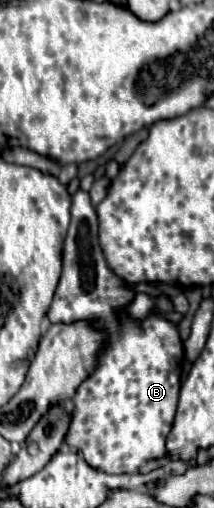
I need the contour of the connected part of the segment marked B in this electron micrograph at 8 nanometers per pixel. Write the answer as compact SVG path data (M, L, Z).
M77 191L73 195L71 205L71 225L63 245L63 273L59 285L55 289L53 303L47 311L51 323L71 323L71 321L89 321L93 329L105 331L105 341L97 353L97 363L93 373L79 385L73 395L75 409L71 411L71 425L65 437L65 443L75 447L83 459L103 473L137 473L141 463L149 459L161 459L165 453L165 439L171 431L177 397L181 387L181 371L183 371L183 341L179 337L177 323L165 319L161 313L149 313L145 319L135 321L125 313L129 303L133 301L135 291L127 287L127 283L117 277L105 263L105 257L97 239L97 213L91 205L89 193Z

